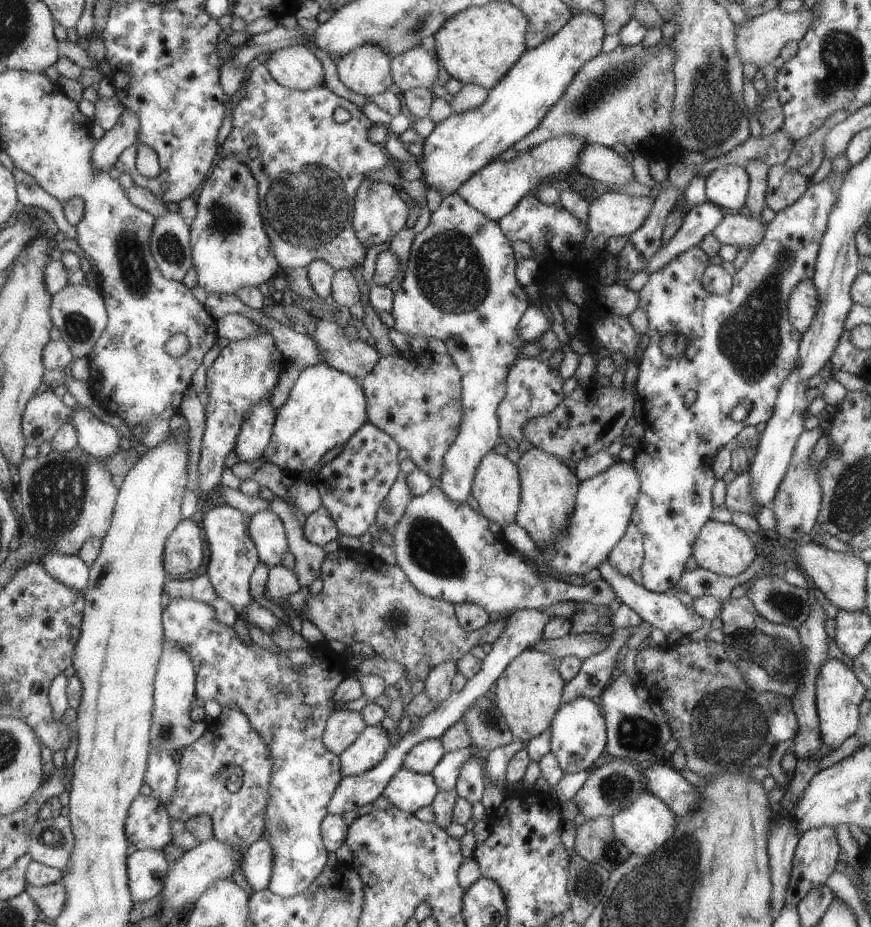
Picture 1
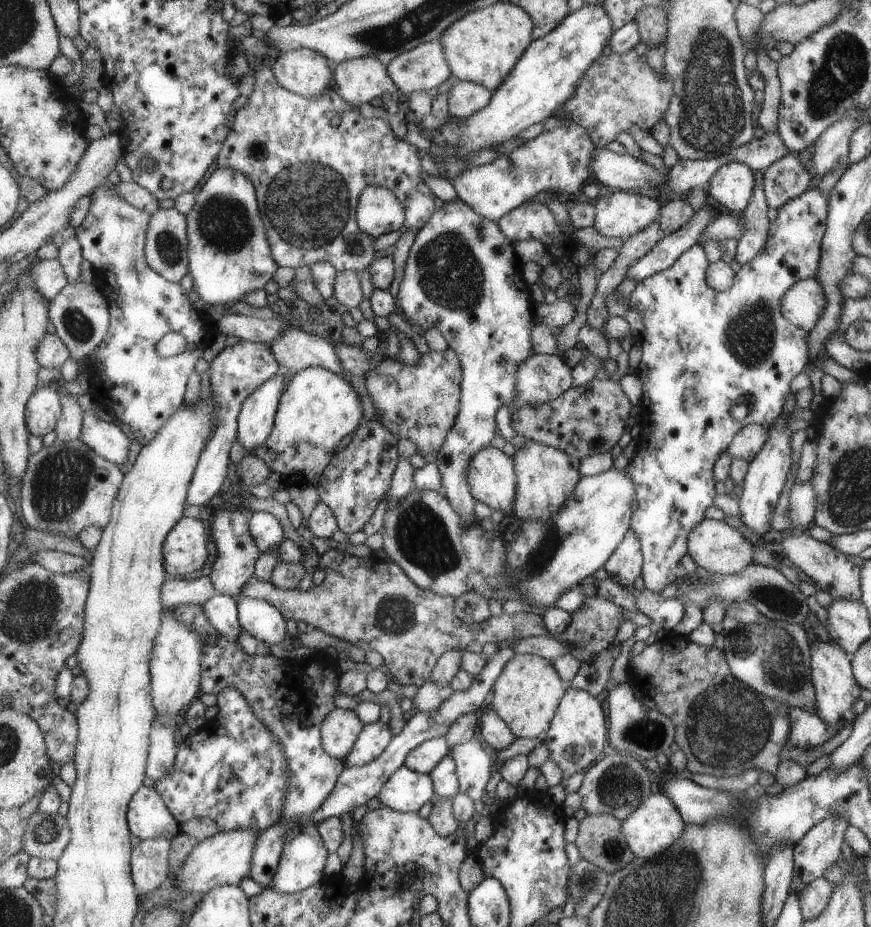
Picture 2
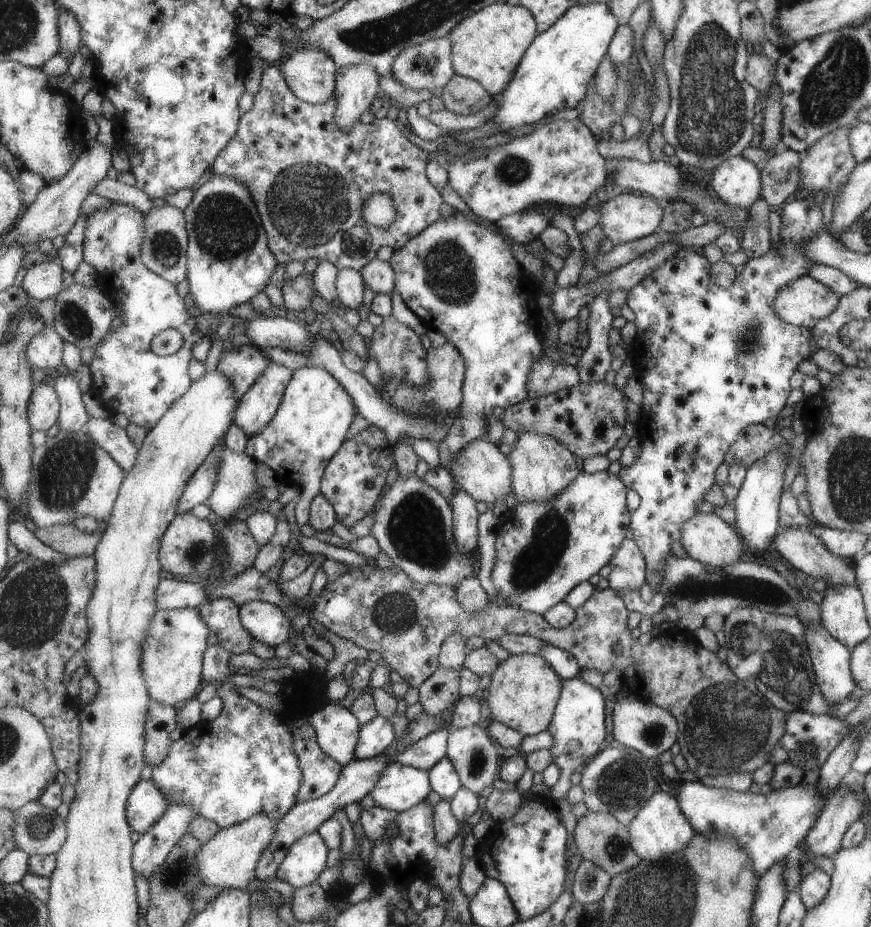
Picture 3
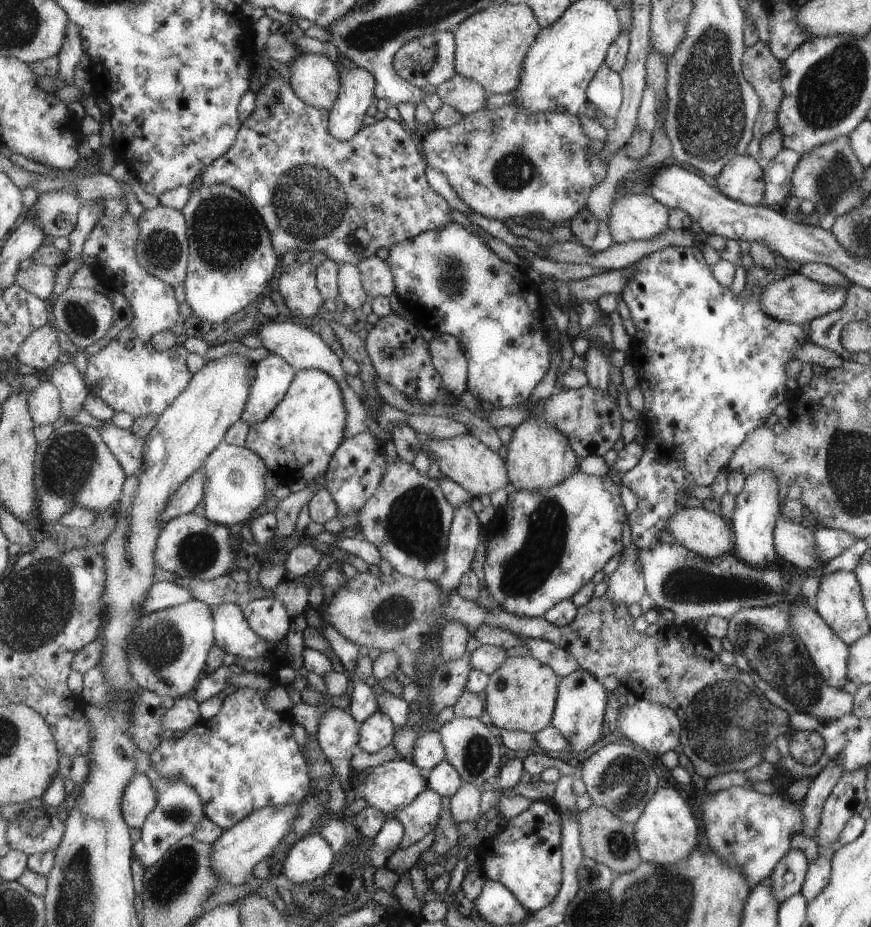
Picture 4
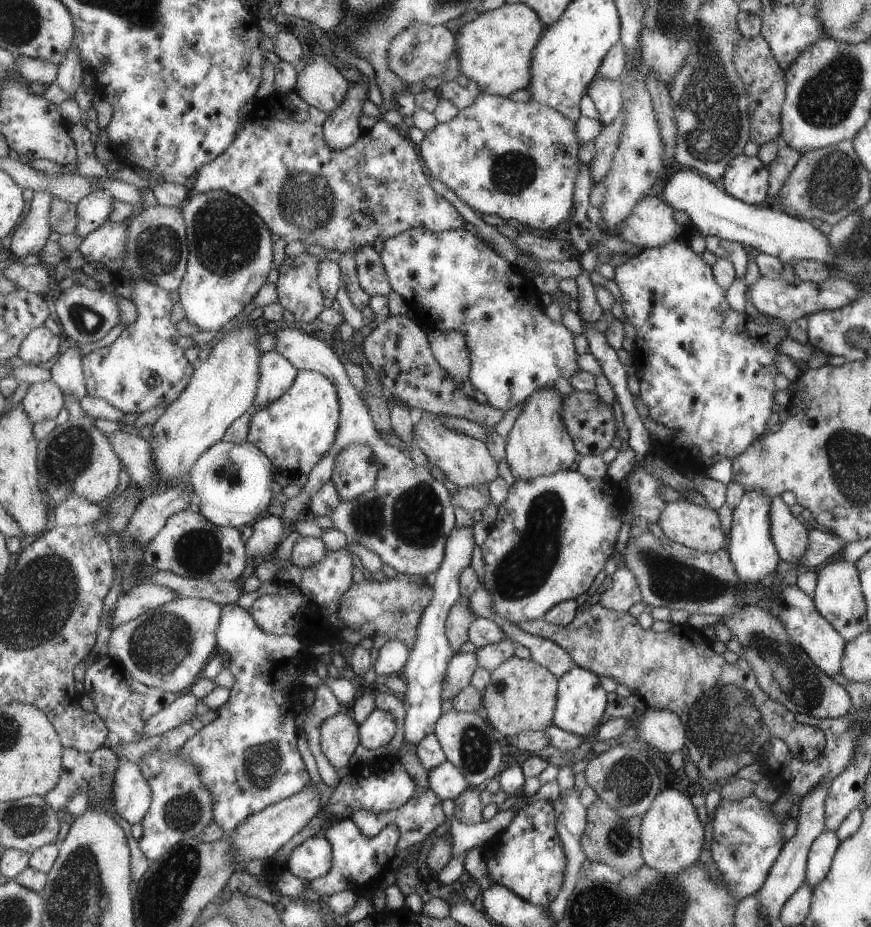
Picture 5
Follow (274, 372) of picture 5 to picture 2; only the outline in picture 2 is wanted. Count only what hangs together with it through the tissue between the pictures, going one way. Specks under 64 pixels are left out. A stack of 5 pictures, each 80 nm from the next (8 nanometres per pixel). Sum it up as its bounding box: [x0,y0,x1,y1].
[238,368,286,452]

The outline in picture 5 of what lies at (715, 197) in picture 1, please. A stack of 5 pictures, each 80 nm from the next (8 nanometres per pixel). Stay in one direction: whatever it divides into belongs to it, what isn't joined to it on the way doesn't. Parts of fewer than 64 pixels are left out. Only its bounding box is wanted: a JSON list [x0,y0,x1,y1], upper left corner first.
[722,152,769,205]

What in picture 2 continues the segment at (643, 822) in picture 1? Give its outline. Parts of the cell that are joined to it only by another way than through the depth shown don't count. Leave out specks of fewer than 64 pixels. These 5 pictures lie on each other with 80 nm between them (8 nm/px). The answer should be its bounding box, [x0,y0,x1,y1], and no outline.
[621,792,685,859]

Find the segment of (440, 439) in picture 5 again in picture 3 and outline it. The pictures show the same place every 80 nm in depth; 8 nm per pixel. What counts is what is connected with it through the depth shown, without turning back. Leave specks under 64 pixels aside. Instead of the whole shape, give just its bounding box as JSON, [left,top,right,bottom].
[448,438,514,505]

